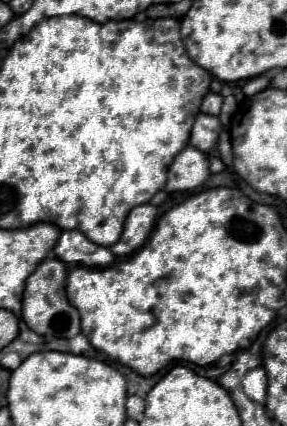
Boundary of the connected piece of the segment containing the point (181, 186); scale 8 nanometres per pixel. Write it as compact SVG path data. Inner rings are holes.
M186 146L168 170L166 192L182 192L202 186L210 176L208 156L194 146Z

